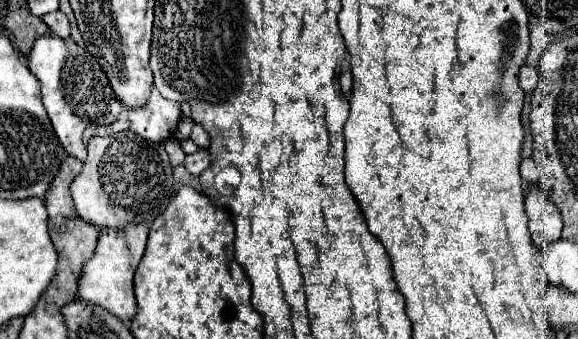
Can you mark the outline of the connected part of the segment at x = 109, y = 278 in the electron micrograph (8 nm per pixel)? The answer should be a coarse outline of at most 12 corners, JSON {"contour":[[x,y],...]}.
{"contour":[[149,225],[101,229],[79,297],[129,323]]}

